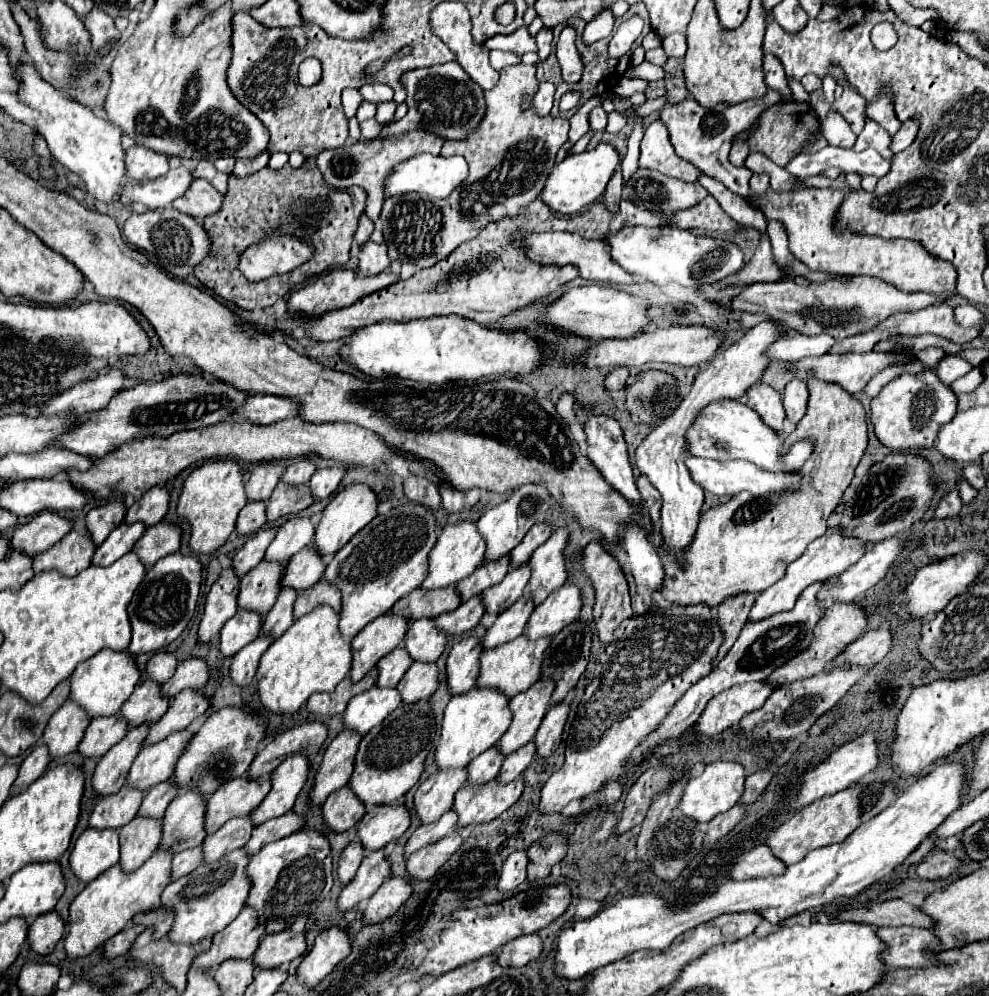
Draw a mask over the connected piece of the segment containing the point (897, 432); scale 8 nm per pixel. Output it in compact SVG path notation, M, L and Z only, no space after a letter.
M934 370L922 374L902 374L882 388L872 400L872 424L878 440L892 452L928 448L934 444L940 426L948 424L958 412L958 398L954 390L938 378Z

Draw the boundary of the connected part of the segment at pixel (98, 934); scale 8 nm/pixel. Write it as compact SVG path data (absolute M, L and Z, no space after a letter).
M154 852L138 870L122 874L120 866L112 866L96 880L92 880L70 904L68 932L64 936L64 950L68 960L90 956L106 940L118 934L138 912L160 908L160 892L170 884L172 852Z

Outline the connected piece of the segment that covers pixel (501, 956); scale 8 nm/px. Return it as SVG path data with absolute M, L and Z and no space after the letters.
M538 934L514 938L508 944L504 944L496 954L498 954L498 962L502 962L502 966L524 968L530 962L536 962L540 958L542 938Z

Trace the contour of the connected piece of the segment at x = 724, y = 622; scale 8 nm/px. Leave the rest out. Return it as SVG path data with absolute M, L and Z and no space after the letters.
M734 594L734 598L726 598L726 602L722 602L722 606L718 606L718 620L720 620L720 626L724 632L724 644L720 646L714 666L726 656L726 652L736 642L742 626L748 622L752 604L754 604L752 594Z

